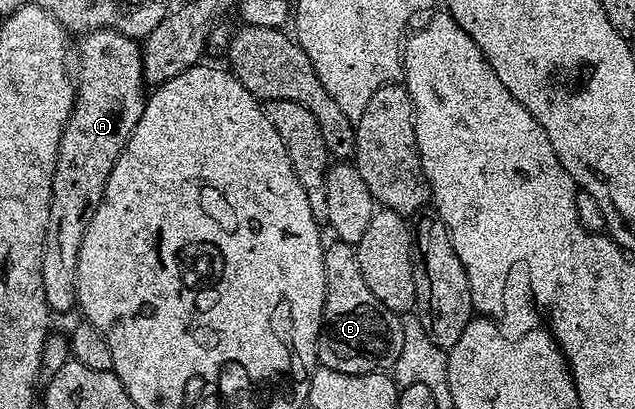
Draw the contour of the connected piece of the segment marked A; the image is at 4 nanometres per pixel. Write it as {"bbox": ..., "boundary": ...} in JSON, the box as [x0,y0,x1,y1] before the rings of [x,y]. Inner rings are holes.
{"bbox":[42,29,148,315],"boundary":[[[103,29],[92,30],[81,40],[83,42],[78,46],[78,54],[76,46],[76,62],[78,58],[79,64],[82,65],[82,79],[80,77],[77,79],[74,110],[60,136],[56,172],[52,176],[50,189],[50,219],[46,229],[46,250],[42,254],[44,300],[55,315],[66,314],[70,309],[72,311],[75,309],[78,301],[78,261],[84,232],[96,208],[100,208],[102,193],[108,184],[108,176],[112,172],[114,162],[126,146],[126,141],[132,136],[144,112],[148,97],[148,83],[142,76],[142,48],[135,39],[122,35],[114,29]]]}

